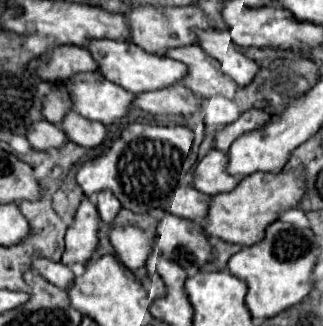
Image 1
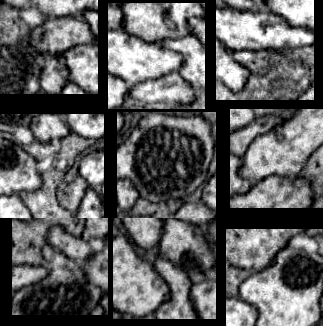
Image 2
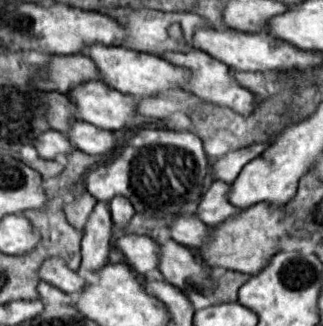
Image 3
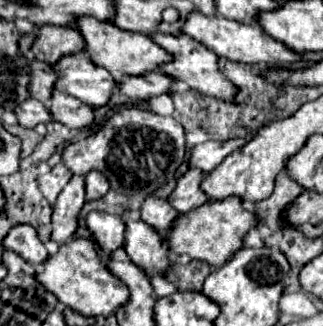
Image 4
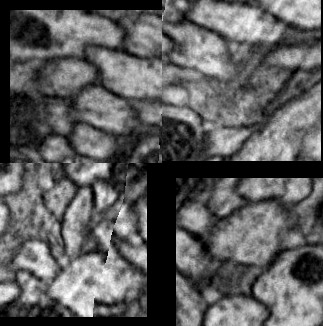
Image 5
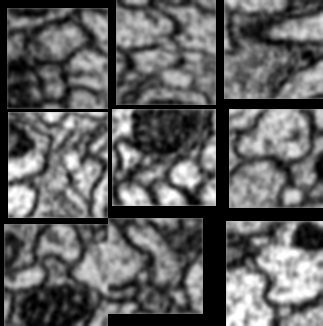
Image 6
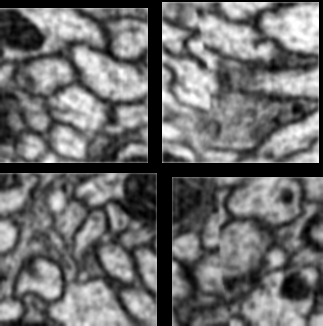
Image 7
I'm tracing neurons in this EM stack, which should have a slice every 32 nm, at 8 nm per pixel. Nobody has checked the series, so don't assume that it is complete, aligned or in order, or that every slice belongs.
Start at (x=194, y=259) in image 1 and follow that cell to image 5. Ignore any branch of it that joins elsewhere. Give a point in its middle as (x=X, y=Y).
(x=187, y=253)

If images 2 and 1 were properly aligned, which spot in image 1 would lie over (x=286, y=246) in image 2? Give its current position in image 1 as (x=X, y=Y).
(x=274, y=220)

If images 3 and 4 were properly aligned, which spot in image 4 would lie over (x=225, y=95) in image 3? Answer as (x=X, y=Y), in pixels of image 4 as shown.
(x=213, y=85)

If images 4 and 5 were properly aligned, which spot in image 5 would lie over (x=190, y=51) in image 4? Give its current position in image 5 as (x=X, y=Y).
(x=202, y=40)

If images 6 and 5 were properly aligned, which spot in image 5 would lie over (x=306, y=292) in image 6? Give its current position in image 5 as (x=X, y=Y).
(x=302, y=324)

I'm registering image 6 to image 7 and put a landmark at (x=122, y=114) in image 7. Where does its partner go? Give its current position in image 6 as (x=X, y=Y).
(x=136, y=60)

